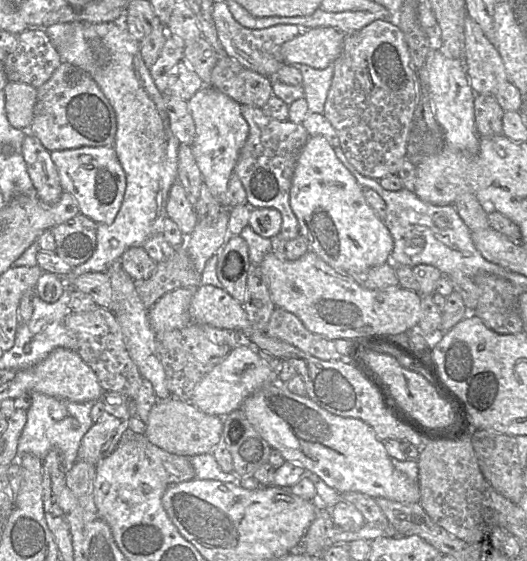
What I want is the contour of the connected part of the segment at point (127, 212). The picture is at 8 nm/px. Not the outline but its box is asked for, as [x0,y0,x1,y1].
[68,22,180,279]

